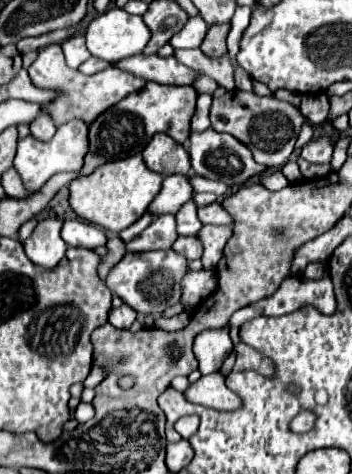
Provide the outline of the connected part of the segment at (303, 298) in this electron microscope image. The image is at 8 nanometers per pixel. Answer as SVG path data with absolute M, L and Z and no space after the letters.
M304 275L286 277L274 295L238 309L232 315L230 325L240 327L242 323L246 323L258 315L268 315L268 317L286 315L304 305L313 305L324 315L332 315L336 311L332 283L328 279L306 279Z

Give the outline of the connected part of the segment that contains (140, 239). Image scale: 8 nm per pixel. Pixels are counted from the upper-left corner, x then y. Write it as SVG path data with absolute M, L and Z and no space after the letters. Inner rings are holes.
M160 215L156 217L150 227L142 231L134 241L126 243L128 251L140 253L140 251L150 251L150 249L170 249L172 243L176 241L176 223L174 215Z

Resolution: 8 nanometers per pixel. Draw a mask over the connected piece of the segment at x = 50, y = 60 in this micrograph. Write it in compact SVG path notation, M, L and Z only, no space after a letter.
M60 45L42 47L38 51L38 59L30 65L28 73L30 73L30 79L36 87L50 89L50 91L60 91L60 97L52 99L48 105L42 105L41 107L43 112L48 113L54 119L56 127L60 127L60 125L64 125L72 119L82 119L84 123L90 125L106 109L110 109L120 99L124 99L126 95L130 95L134 91L140 91L146 85L144 79L138 79L138 77L134 77L126 71L120 71L116 65L112 65L104 71L98 71L94 75L84 75L78 69L70 69L66 65L66 59L64 59L64 53L62 53Z

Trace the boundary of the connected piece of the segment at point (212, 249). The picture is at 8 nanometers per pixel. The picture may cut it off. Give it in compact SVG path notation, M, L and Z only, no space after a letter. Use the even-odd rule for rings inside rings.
M204 225L198 231L198 239L204 245L204 255L202 255L204 269L212 269L212 271L216 269L216 265L222 257L224 245L232 237L232 233L234 233L234 229L230 225Z

